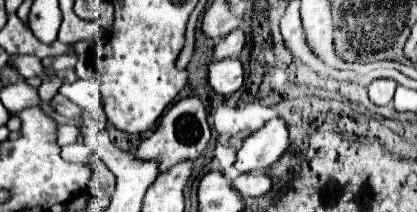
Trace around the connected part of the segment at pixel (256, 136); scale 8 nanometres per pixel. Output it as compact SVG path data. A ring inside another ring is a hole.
M280 118L268 120L258 132L250 134L236 154L234 168L252 172L276 162L288 148L288 128Z

